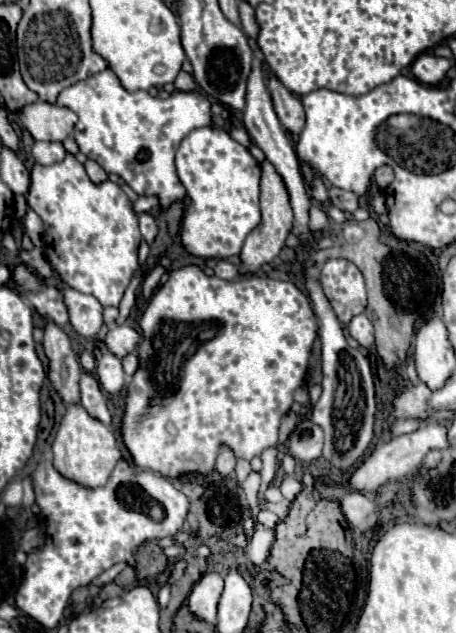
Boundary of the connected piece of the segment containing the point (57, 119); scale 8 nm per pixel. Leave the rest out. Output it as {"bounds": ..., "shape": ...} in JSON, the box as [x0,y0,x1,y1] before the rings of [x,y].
{"bounds":[16,101,78,141],"shape":[[[48,101],[28,103],[16,115],[22,127],[36,141],[64,141],[68,135],[72,135],[72,129],[78,121],[74,111]]]}

